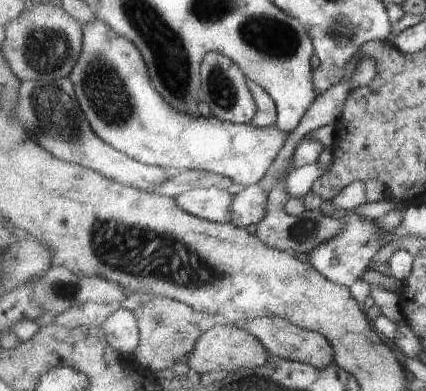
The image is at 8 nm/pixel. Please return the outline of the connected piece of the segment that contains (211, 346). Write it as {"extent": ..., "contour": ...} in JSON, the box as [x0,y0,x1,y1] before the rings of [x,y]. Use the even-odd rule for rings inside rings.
{"extent":[184,324,271,374],"contour":[[[226,324],[223,326],[214,326],[210,330],[202,333],[201,338],[195,344],[193,352],[186,356],[184,364],[194,371],[201,373],[210,373],[210,371],[227,371],[233,374],[242,368],[259,368],[265,366],[271,361],[269,349],[249,331],[240,326]]]}

